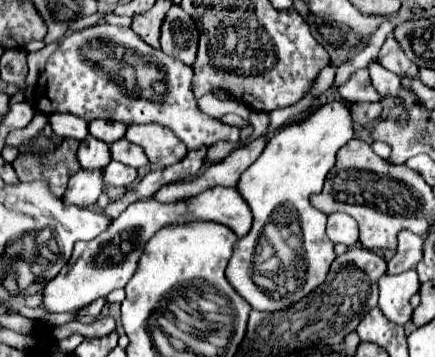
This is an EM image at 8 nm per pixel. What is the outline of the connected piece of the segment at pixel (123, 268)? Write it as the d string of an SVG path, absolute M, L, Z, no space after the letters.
M215 186L201 194L197 194L191 200L161 204L153 198L133 202L125 208L125 212L111 224L107 232L97 236L91 242L77 242L73 248L73 254L69 262L61 268L61 272L43 288L43 308L61 314L85 308L87 304L95 302L97 298L107 296L115 288L123 288L129 278L133 276L139 256L143 252L145 242L163 226L171 222L191 222L191 220L213 220L229 226L239 238L249 234L253 224L253 214L249 204L241 198L237 188L227 186Z

